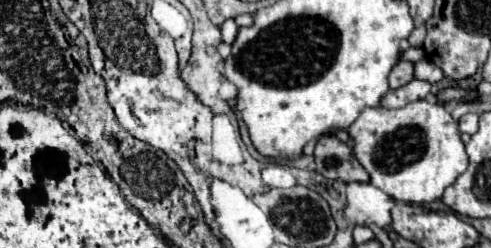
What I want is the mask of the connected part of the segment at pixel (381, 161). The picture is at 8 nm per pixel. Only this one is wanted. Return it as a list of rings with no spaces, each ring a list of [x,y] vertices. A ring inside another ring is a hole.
[[[416,100],[406,104],[404,108],[388,110],[388,108],[366,108],[352,126],[346,128],[350,138],[354,140],[354,156],[358,162],[366,168],[370,174],[370,182],[388,192],[390,198],[400,202],[412,202],[412,204],[424,204],[434,202],[442,196],[442,192],[468,168],[468,156],[464,150],[464,144],[460,140],[458,124],[452,120],[452,116],[446,112],[446,108],[438,102],[430,100]]]

